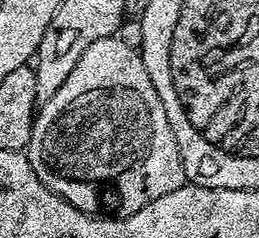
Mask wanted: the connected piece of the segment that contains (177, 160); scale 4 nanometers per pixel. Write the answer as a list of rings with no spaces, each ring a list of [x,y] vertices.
[[[119,35],[107,36],[78,58],[78,66],[70,70],[70,78],[54,90],[54,98],[43,101],[26,149],[34,174],[50,191],[56,192],[78,210],[99,214],[104,218],[119,218],[138,214],[150,202],[183,188],[186,183],[184,163],[166,106],[158,98],[158,90],[144,65],[144,57],[135,47],[120,40]]]

